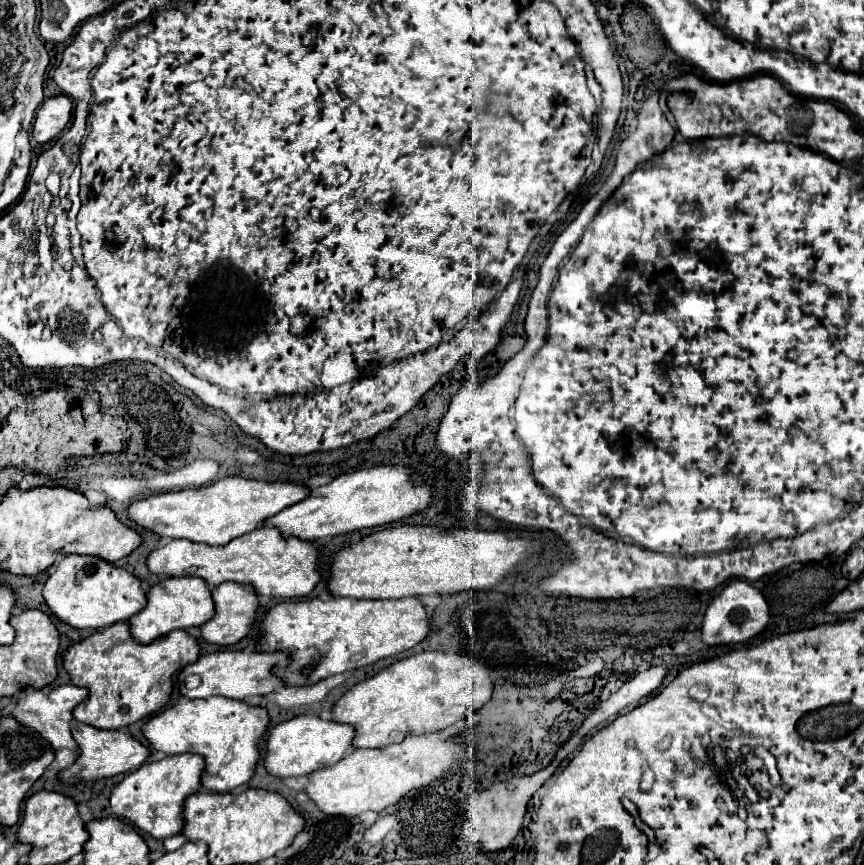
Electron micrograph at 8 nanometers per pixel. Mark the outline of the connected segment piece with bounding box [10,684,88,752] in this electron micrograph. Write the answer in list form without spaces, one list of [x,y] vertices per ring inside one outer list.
[[[64,684],[64,686],[58,686],[54,688],[50,694],[42,694],[40,690],[32,690],[32,688],[26,688],[24,696],[18,698],[18,706],[10,712],[20,724],[24,726],[30,726],[34,728],[36,732],[40,732],[56,750],[60,748],[68,748],[68,750],[78,750],[78,746],[74,744],[74,738],[70,736],[70,724],[74,722],[74,716],[72,716],[72,710],[74,706],[82,704],[88,696],[88,690],[86,688],[80,688],[80,686],[74,686],[74,684]]]

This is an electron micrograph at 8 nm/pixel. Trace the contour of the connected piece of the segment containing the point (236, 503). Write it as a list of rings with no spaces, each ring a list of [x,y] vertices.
[[[228,476],[212,482],[206,488],[186,488],[178,492],[152,494],[144,500],[134,502],[128,508],[128,516],[136,524],[156,532],[162,538],[186,538],[192,542],[222,546],[238,536],[260,528],[264,520],[292,504],[298,504],[300,500],[306,500],[306,496],[310,496],[310,488],[306,488],[304,484],[264,482]]]

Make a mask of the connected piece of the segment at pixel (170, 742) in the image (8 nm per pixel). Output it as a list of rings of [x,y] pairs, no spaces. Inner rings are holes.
[[[212,696],[206,700],[186,700],[178,702],[154,718],[142,728],[144,736],[154,750],[168,756],[172,754],[200,754],[206,760],[202,774],[202,786],[212,792],[232,792],[240,784],[250,782],[260,758],[258,744],[270,726],[268,710],[262,706],[246,704],[244,700],[230,700],[222,696]]]

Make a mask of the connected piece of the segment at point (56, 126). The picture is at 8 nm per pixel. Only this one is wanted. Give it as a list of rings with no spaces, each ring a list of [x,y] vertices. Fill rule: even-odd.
[[[52,96],[42,102],[34,120],[34,138],[44,144],[58,136],[68,124],[72,114],[72,102],[68,96]]]

